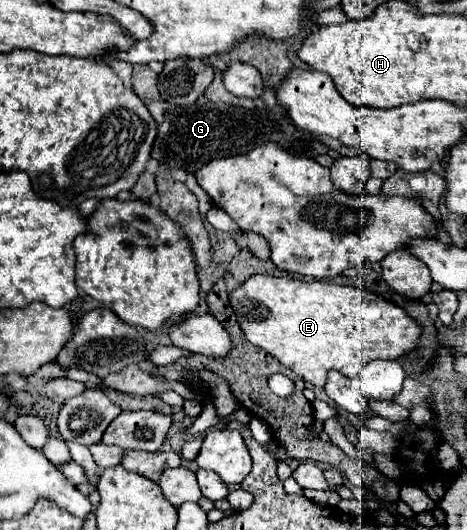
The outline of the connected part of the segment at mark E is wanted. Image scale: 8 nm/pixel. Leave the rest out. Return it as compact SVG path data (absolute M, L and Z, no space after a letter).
M252 275L246 283L242 283L236 291L230 293L230 303L232 303L232 309L234 313L238 315L238 323L246 335L246 339L252 343L252 345L258 345L260 349L272 353L282 365L286 365L288 369L292 369L294 373L298 373L298 377L302 377L306 383L314 385L314 387L324 387L326 385L326 377L328 377L328 371L336 369L340 371L342 375L346 377L358 377L360 369L374 361L374 359L400 359L404 357L406 353L410 353L416 345L418 345L418 339L422 335L422 327L398 305L394 305L392 301L384 299L384 297L378 297L370 291L364 291L360 287L344 287L344 285L336 285L336 283L328 283L328 281L300 281L300 279L290 279L290 277L270 277L270 275Z

